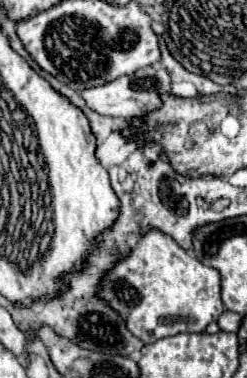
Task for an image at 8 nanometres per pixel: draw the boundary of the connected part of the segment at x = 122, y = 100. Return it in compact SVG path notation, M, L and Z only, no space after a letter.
M153 67L139 69L137 73L133 73L129 77L127 75L119 77L101 87L91 87L91 89L79 91L79 95L83 97L83 101L87 103L89 109L97 111L99 115L125 117L125 119L143 117L145 113L149 113L149 109L161 107L161 101L159 101L161 93L171 93L171 77L169 77L167 69L153 69Z

